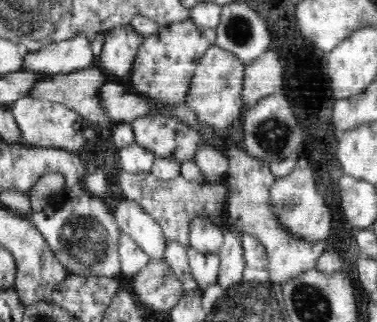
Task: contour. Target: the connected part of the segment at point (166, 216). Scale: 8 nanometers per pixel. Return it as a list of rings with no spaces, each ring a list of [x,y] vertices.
[[[124,171],[119,177],[119,187],[122,197],[132,199],[143,207],[159,224],[166,239],[174,239],[183,245],[189,244],[189,223],[195,217],[206,217],[219,222],[226,213],[227,186],[225,180],[205,183],[187,181],[182,176],[171,181],[156,179],[150,172],[143,174],[126,174]]]

